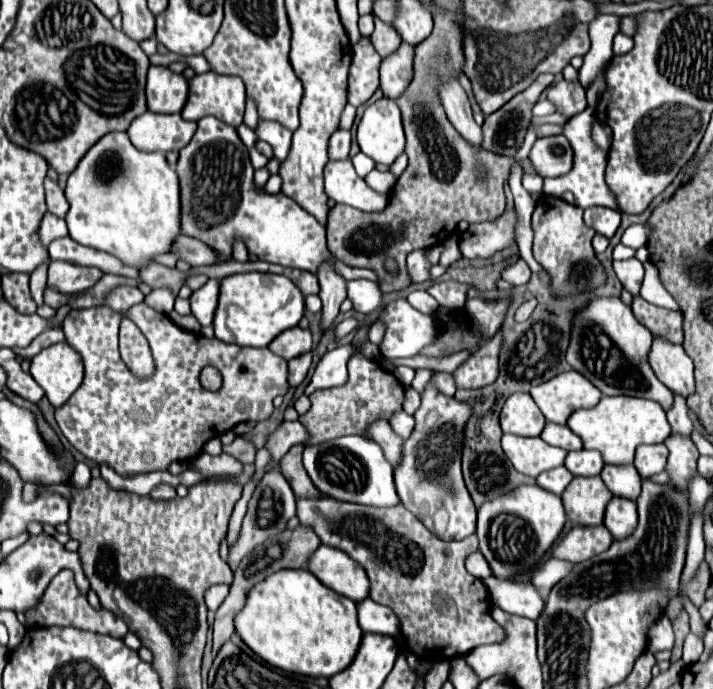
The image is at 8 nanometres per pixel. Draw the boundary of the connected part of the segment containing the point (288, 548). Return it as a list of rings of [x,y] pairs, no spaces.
[[[298,526],[294,530],[284,530],[282,534],[266,540],[262,546],[258,546],[250,556],[246,556],[236,574],[234,574],[234,582],[230,586],[230,594],[228,598],[222,602],[222,608],[218,608],[216,612],[216,620],[214,620],[214,654],[220,650],[220,646],[232,636],[234,628],[234,616],[244,608],[248,592],[262,580],[266,580],[270,574],[282,570],[282,568],[306,568],[308,558],[312,556],[312,552],[318,548],[318,536],[306,528],[306,526]]]

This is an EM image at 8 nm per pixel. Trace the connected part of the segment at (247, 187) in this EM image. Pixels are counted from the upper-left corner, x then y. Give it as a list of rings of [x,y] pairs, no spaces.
[[[204,116],[198,122],[198,130],[188,146],[180,150],[178,166],[176,166],[178,178],[180,178],[180,198],[182,198],[182,232],[186,236],[198,238],[206,242],[210,248],[214,248],[222,258],[232,254],[232,242],[234,238],[242,238],[248,252],[256,254],[260,260],[282,264],[288,268],[308,270],[316,272],[318,266],[328,258],[326,254],[326,228],[314,220],[308,212],[304,212],[302,206],[298,206],[292,198],[286,194],[268,196],[264,192],[254,192],[254,168],[248,158],[248,148],[238,138],[238,132],[234,126],[224,124],[222,120],[214,116]]]

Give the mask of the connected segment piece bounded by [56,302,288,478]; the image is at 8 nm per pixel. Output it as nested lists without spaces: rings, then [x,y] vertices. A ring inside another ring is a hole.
[[[144,302],[132,306],[126,316],[142,330],[150,344],[154,358],[154,374],[148,378],[138,378],[120,358],[120,314],[112,312],[106,306],[70,310],[70,314],[62,322],[62,330],[66,334],[66,342],[82,356],[84,382],[64,406],[56,408],[56,422],[66,440],[88,460],[96,464],[108,464],[120,476],[130,478],[136,474],[150,474],[156,470],[166,470],[172,462],[196,458],[202,452],[204,444],[218,434],[218,430],[222,430],[224,434],[240,422],[266,420],[274,410],[272,400],[276,396],[284,396],[288,390],[286,360],[270,352],[270,348],[242,348],[236,344],[226,344],[218,338],[210,340],[202,334],[186,332],[178,328],[166,314],[156,312]],[[204,366],[216,366],[220,370],[224,382],[218,392],[208,392],[200,386],[200,370]]]

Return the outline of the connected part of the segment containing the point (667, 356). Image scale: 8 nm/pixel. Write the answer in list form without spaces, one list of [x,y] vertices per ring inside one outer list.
[[[654,336],[648,362],[658,380],[664,382],[672,392],[682,396],[690,396],[694,392],[694,364],[682,344]]]

